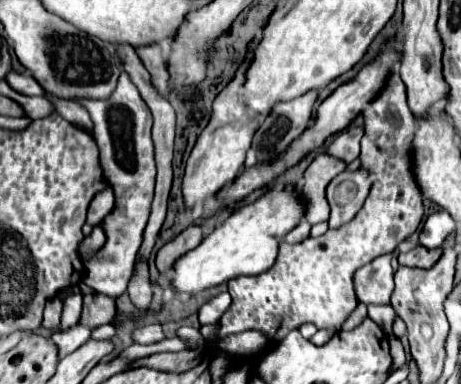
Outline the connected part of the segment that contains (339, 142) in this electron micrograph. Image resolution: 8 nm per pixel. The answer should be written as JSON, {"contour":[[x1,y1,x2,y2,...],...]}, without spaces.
{"contour":[[349,126,347,130,335,134,333,142,325,146,327,154,333,154,337,158,343,158,347,164,351,164,359,156,359,138,363,136,363,126]]}

